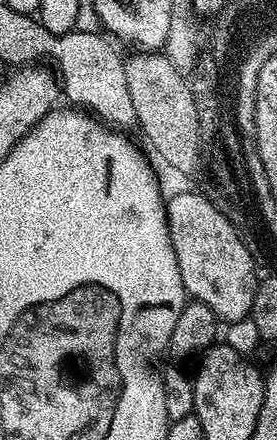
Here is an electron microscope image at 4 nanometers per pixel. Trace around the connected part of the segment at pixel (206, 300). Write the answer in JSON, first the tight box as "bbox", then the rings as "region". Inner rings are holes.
{"bbox":[166,192,257,323],"region":[[[200,192],[193,194],[175,194],[166,199],[167,227],[171,233],[171,243],[173,252],[177,258],[177,268],[181,272],[183,288],[194,301],[208,306],[216,319],[224,323],[241,321],[250,315],[255,299],[255,288],[257,277],[255,269],[257,263],[250,254],[244,236],[235,231],[236,223],[232,219],[226,218],[206,196]]]}

